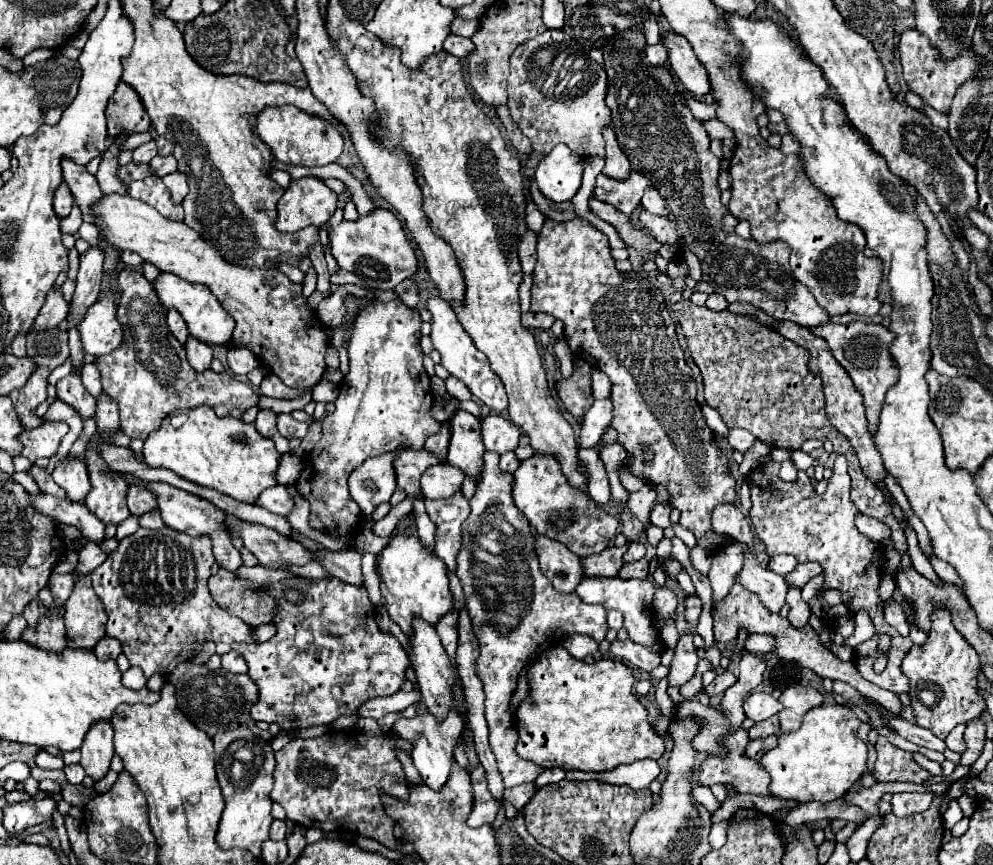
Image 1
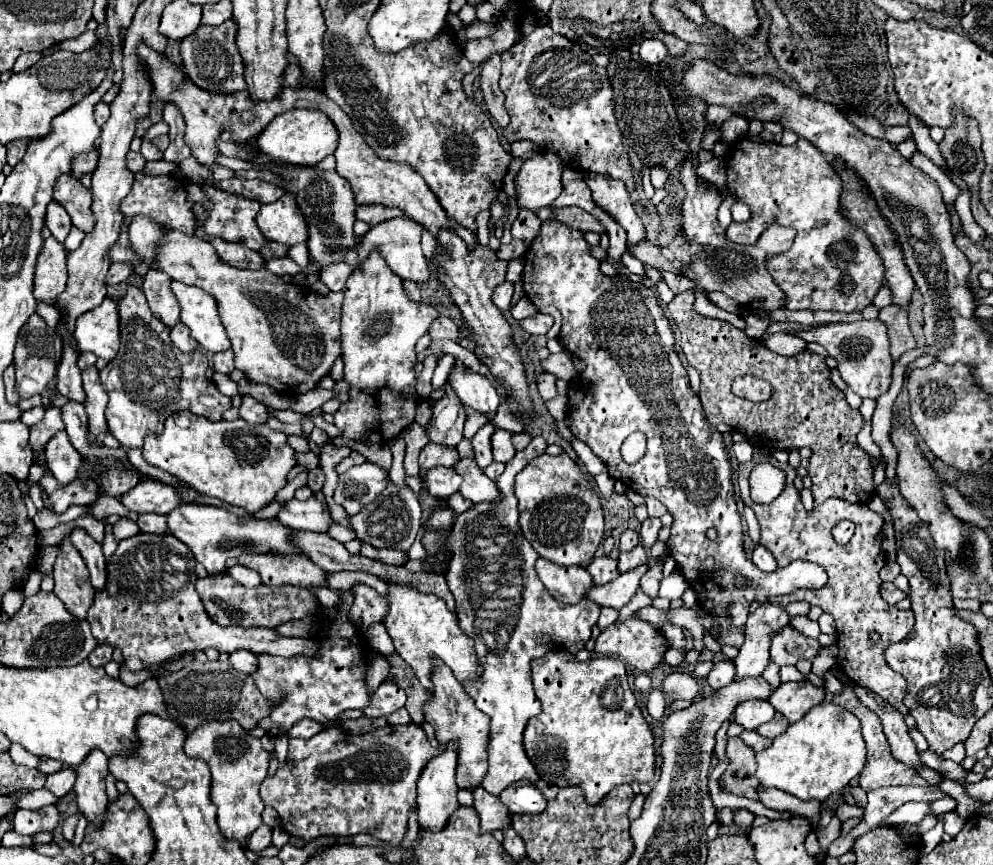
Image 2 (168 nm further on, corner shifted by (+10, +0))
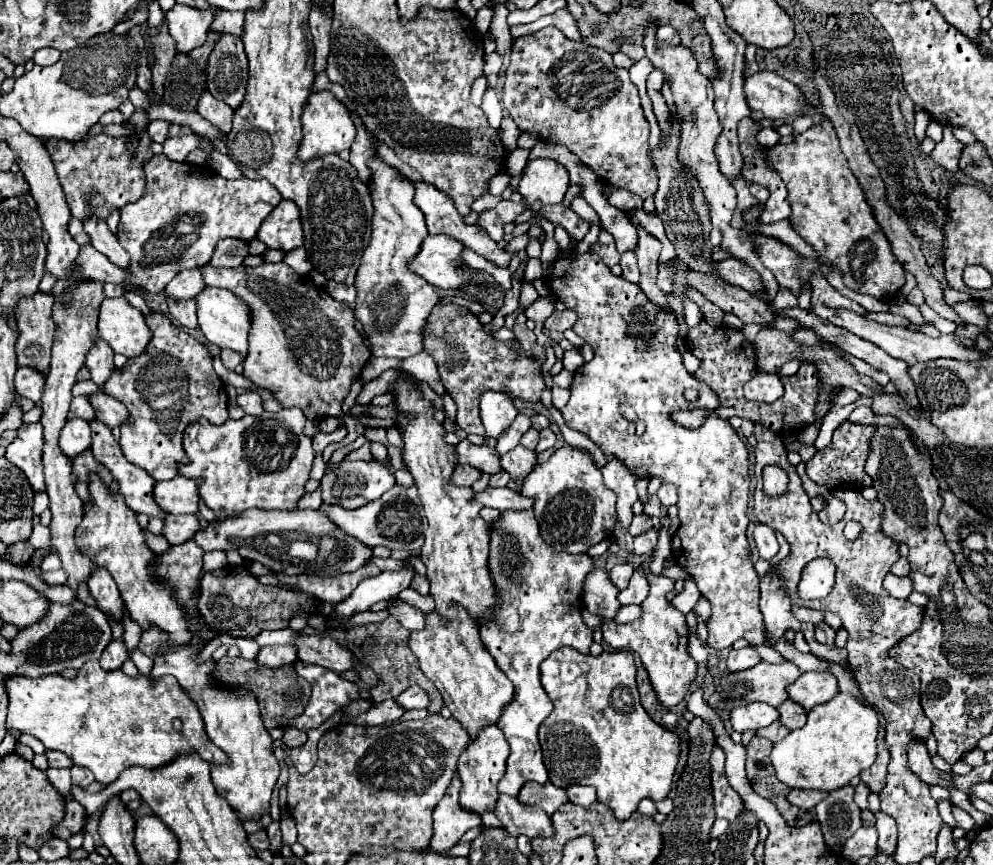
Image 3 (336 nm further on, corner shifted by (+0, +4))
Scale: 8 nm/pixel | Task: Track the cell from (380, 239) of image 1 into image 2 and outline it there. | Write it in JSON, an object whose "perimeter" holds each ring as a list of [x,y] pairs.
{"perimeter":[[[393,218],[371,226],[371,230],[365,236],[361,236],[361,242],[349,248],[349,252],[345,252],[343,262],[351,264],[353,268],[359,268],[365,262],[365,258],[369,258],[373,252],[379,252],[399,278],[407,278],[413,282],[427,282],[429,264],[421,252],[421,226],[417,222],[405,218]]]}

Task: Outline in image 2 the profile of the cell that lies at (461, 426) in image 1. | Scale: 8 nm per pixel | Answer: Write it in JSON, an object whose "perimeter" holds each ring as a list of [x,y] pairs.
{"perimeter":[[[459,458],[459,462],[453,466],[455,472],[463,476],[463,484],[459,492],[469,498],[471,502],[493,502],[499,498],[499,490],[493,480],[485,476],[485,472],[477,466],[473,458]]]}

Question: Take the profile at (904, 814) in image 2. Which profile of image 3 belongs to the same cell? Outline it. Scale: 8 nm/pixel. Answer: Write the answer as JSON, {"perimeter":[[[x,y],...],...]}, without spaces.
{"perimeter":[[[953,806],[953,814],[955,814],[955,820],[957,820],[957,826],[959,826],[959,828],[965,828],[967,832],[971,832],[971,830],[973,830],[975,822],[973,822],[973,818],[971,818],[965,810],[961,810],[961,808]]]}

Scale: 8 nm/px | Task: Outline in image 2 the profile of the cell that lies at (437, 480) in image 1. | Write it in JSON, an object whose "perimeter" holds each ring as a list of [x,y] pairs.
{"perimeter":[[[435,466],[425,470],[423,474],[423,486],[427,488],[427,492],[433,498],[449,498],[451,494],[455,494],[461,486],[461,476],[453,470],[453,468],[445,468],[445,466]]]}

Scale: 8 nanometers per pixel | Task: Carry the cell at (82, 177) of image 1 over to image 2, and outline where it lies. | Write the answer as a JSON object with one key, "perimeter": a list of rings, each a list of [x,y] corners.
{"perimeter":[[[61,174],[57,178],[53,198],[67,210],[73,226],[83,232],[89,232],[93,228],[93,216],[89,210],[91,192],[73,174]]]}

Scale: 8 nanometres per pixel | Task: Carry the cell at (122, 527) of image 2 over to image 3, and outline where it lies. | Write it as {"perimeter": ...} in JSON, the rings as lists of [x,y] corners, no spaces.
{"perimeter":[[[145,530],[145,536],[147,536],[147,544],[151,546],[151,550],[153,550],[155,554],[161,554],[161,552],[165,552],[165,550],[171,546],[165,536],[155,536],[155,534],[151,534],[149,530]]]}

